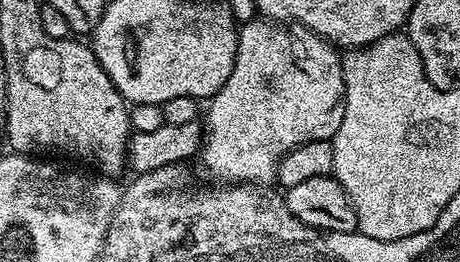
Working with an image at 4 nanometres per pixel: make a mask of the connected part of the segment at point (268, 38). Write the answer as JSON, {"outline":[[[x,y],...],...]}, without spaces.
{"outline":[[[265,18],[245,21],[238,29],[238,52],[232,72],[209,101],[210,109],[204,112],[204,143],[200,149],[203,166],[226,186],[243,182],[266,186],[277,177],[278,163],[287,152],[313,140],[333,141],[346,105],[343,57],[337,54],[329,40],[308,28],[283,26]]]}

